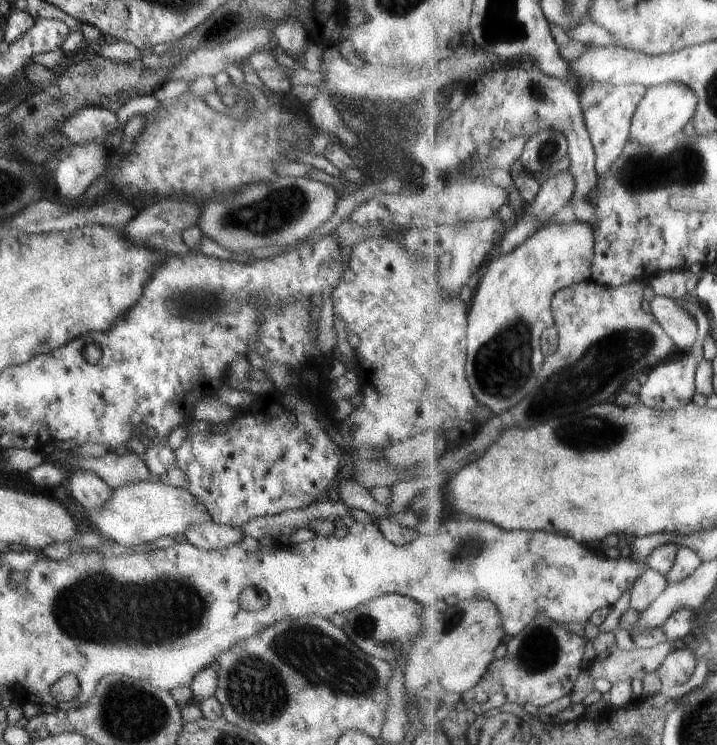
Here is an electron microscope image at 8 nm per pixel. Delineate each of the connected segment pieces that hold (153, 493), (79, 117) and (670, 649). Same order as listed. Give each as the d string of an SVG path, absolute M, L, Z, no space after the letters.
M159 479L120 486L112 492L112 498L104 504L104 508L86 510L82 507L80 510L88 516L89 528L104 534L112 544L118 543L126 548L139 544L151 546L160 536L174 539L178 534L184 534L186 526L192 522L212 521L206 508L188 490L164 484Z
M98 106L84 107L82 112L72 114L60 126L60 130L69 138L72 145L94 138L106 142L118 128L120 122L116 113Z
M666 640L656 648L643 649L636 646L631 650L614 650L605 660L597 663L590 661L588 670L593 678L604 678L613 684L622 680L632 682L636 678L642 680L650 672L661 672L666 660L681 649L677 648L677 644L680 642Z

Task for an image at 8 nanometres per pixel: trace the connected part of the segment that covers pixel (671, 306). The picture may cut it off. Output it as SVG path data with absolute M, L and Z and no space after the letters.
M657 296L651 306L676 346L686 352L691 351L698 338L698 320L673 298Z

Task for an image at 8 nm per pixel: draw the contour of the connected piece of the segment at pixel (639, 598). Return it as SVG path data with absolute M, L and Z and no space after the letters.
M649 567L634 585L630 606L639 613L646 612L650 606L658 602L658 598L666 592L668 585L666 575Z

